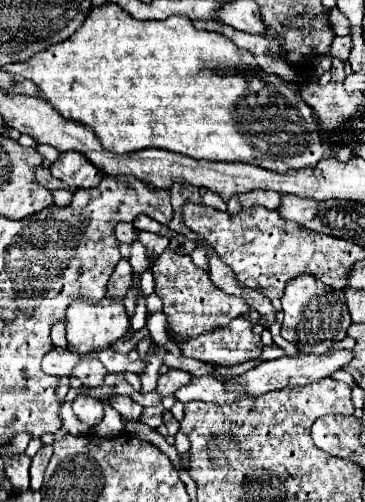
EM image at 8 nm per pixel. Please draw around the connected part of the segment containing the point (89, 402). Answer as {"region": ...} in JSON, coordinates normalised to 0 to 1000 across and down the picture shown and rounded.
{"region":[[[214,791],[197,799],[197,819],[208,823],[208,831],[258,851],[279,839],[279,799],[258,795],[258,791]]]}

